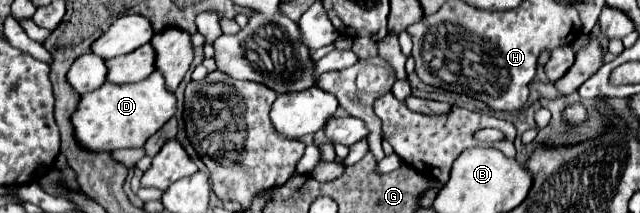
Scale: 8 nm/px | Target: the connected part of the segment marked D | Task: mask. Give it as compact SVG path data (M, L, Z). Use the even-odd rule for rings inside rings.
M153 72L135 84L111 84L105 82L101 88L81 96L75 112L71 114L75 142L87 152L115 152L121 148L143 148L149 136L153 136L173 114L175 96L165 88L163 76Z

